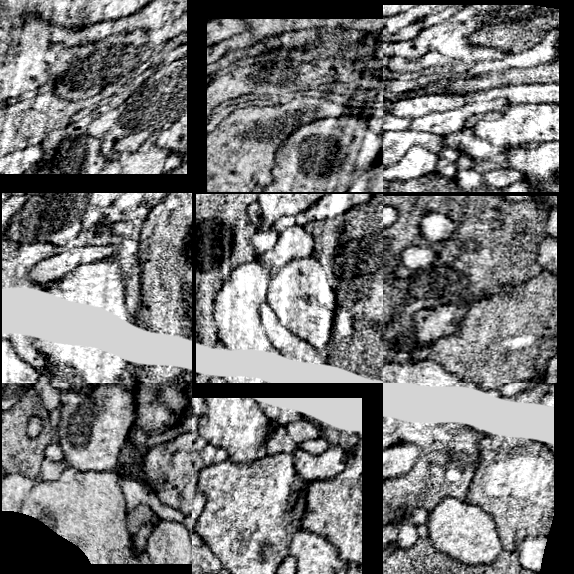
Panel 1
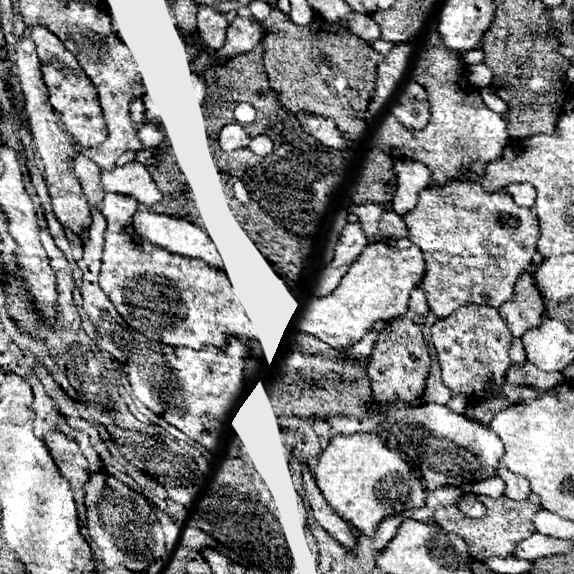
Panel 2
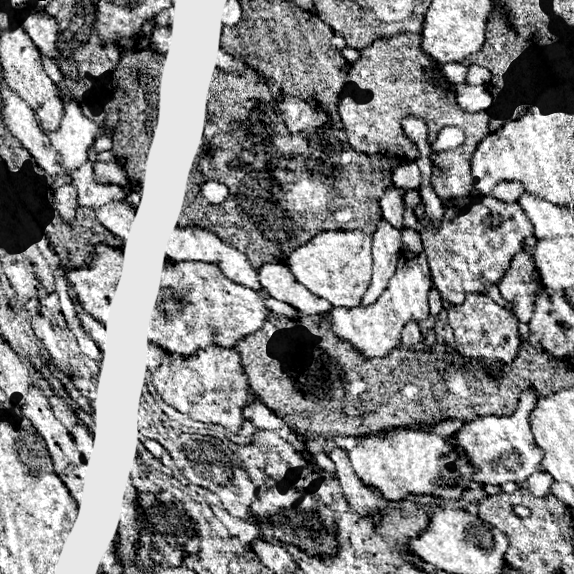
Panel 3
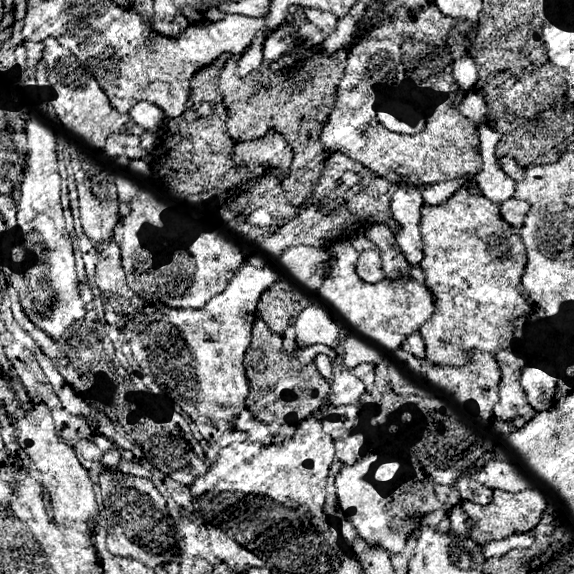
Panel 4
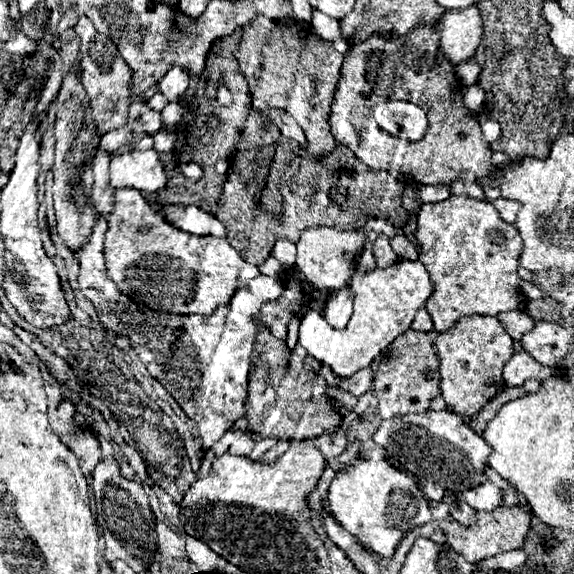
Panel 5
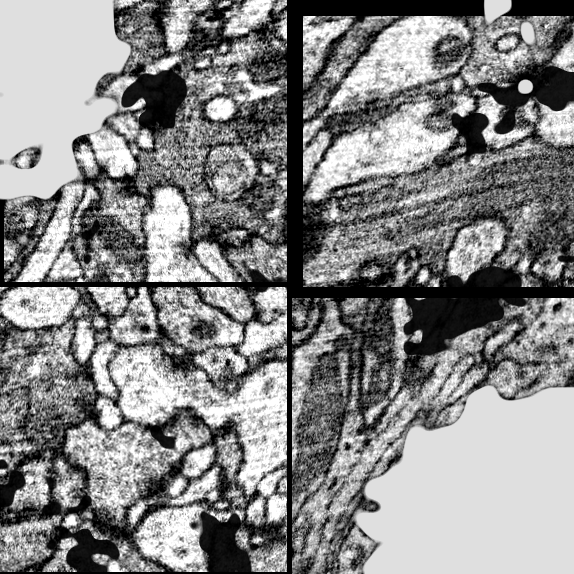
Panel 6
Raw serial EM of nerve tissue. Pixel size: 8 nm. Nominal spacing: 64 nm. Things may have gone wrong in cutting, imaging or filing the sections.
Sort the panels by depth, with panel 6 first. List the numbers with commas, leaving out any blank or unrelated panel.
6, 3, 1, 2, 5, 4

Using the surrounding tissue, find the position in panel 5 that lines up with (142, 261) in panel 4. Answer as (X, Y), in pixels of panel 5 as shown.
(134, 275)

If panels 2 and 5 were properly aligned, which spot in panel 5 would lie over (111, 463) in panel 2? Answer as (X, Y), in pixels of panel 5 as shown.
(117, 447)

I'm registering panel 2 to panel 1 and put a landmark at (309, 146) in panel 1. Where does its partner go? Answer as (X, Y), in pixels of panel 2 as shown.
(149, 315)

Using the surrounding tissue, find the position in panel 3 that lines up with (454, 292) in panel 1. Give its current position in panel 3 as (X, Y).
(265, 119)

